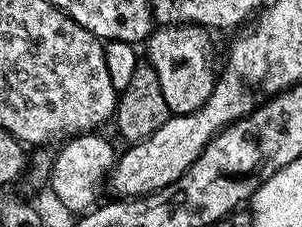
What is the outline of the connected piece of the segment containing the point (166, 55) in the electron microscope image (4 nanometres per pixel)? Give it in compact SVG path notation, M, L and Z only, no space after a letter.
M170 24L154 31L147 41L147 62L159 74L159 86L163 86L163 98L167 98L170 113L182 116L191 114L211 98L215 68L209 61L210 33L200 24Z

